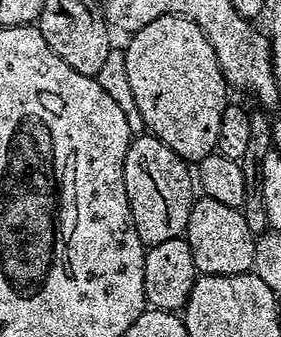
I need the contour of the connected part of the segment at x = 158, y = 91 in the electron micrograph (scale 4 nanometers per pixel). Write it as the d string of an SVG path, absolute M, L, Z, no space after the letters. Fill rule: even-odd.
M162 16L144 28L138 28L128 40L131 41L125 45L125 53L129 86L132 88L136 109L150 135L157 137L162 144L167 144L187 162L198 162L212 155L219 142L223 110L229 103L229 85L219 69L207 35L192 20L186 20L183 16Z

